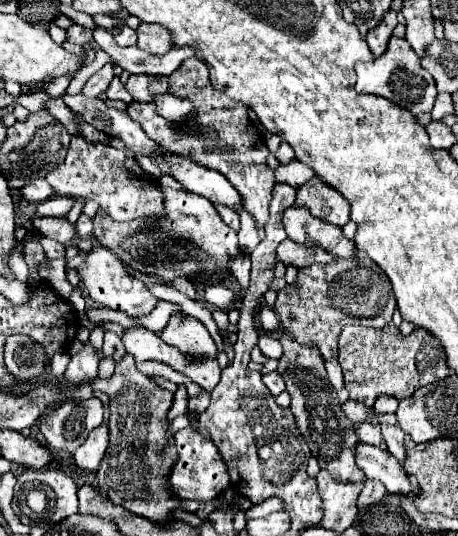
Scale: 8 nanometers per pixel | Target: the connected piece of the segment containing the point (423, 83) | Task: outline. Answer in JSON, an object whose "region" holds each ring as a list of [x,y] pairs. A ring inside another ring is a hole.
{"region":[[[392,37],[386,53],[376,57],[372,63],[356,63],[356,75],[358,75],[358,81],[356,81],[358,93],[382,95],[382,97],[390,99],[392,103],[406,107],[414,115],[432,111],[432,105],[436,99],[434,79],[426,69],[422,69],[418,55],[410,47],[410,43],[402,37]]]}

